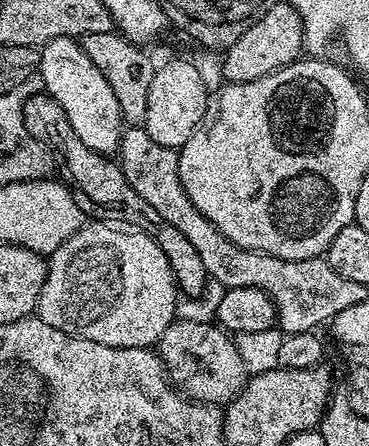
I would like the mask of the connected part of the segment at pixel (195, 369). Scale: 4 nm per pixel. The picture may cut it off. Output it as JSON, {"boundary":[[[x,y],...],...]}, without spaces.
{"boundary":[[[174,319],[161,335],[159,355],[170,381],[198,404],[224,406],[245,387],[247,371],[234,337],[216,323]]]}

